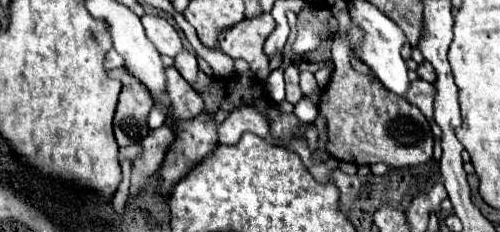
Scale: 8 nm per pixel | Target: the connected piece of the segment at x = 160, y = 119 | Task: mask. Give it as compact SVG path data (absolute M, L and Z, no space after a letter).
M154 105L154 109L150 111L150 129L156 129L156 127L162 127L164 125L164 119L166 119L166 113L160 105Z

